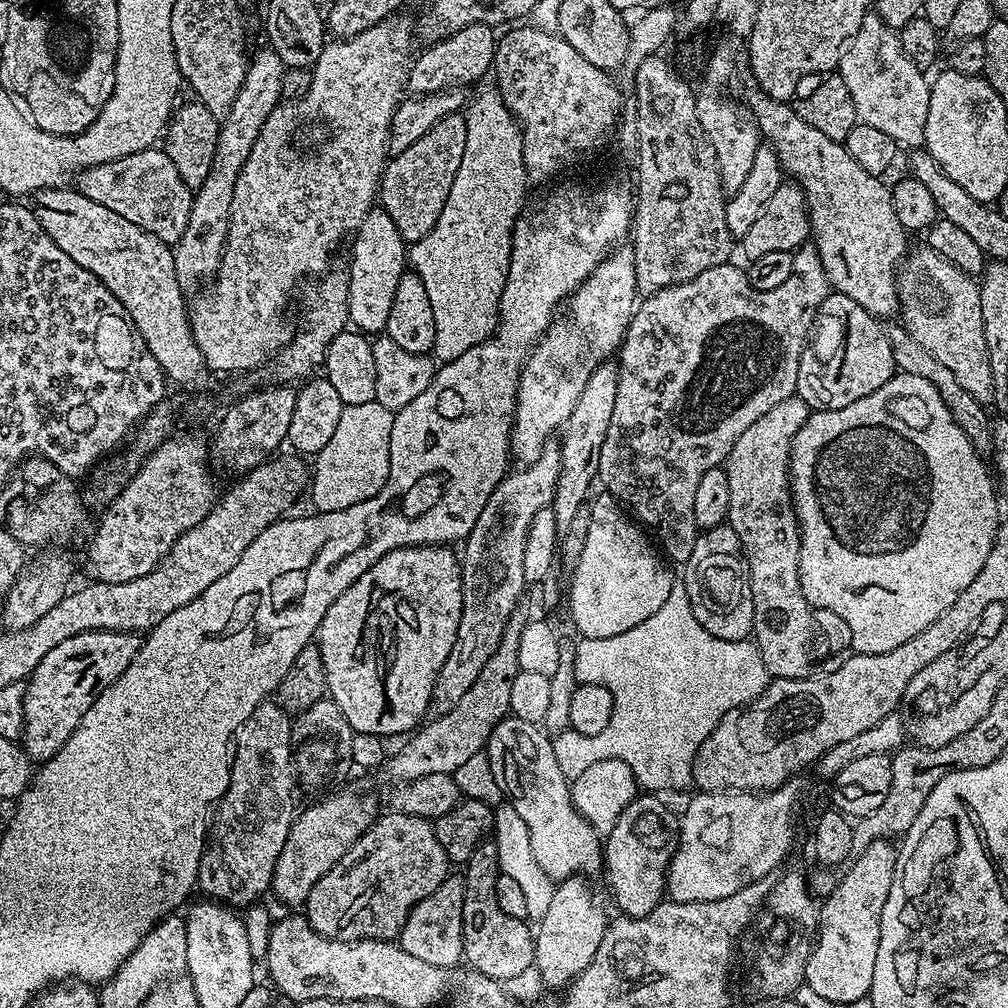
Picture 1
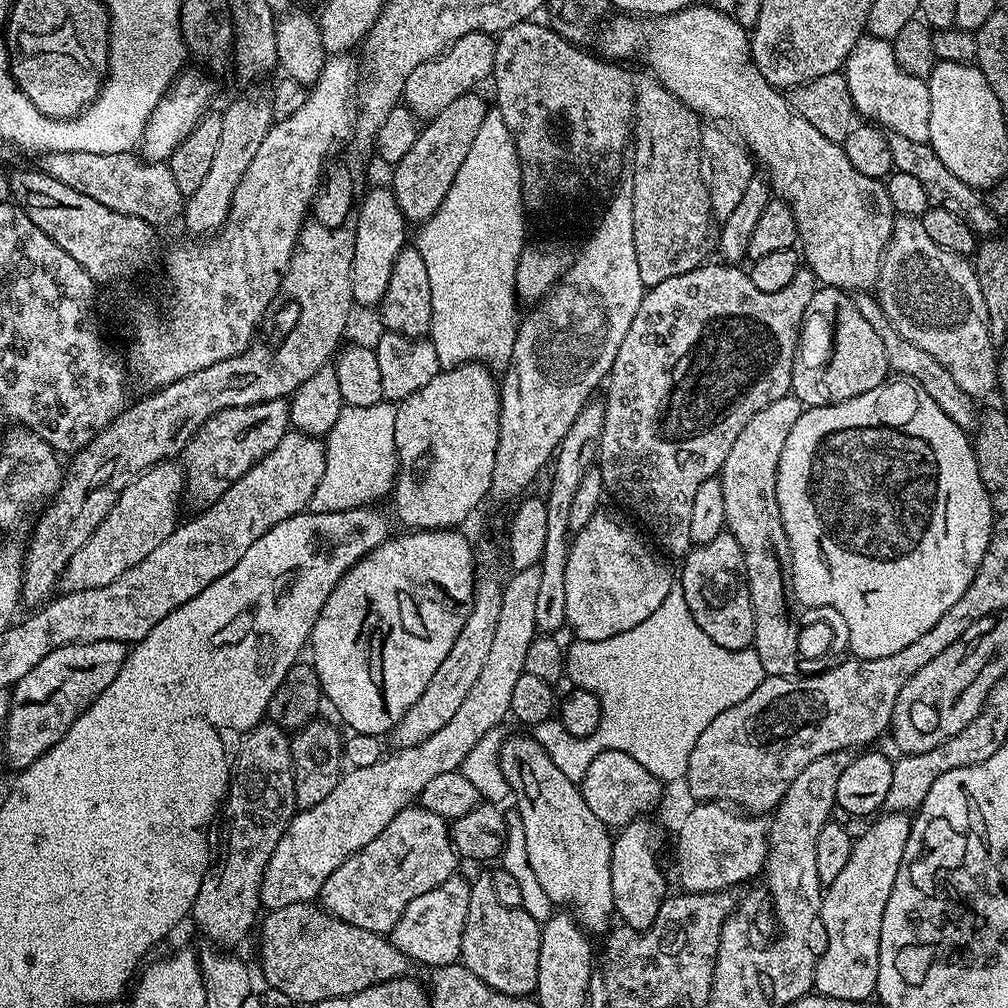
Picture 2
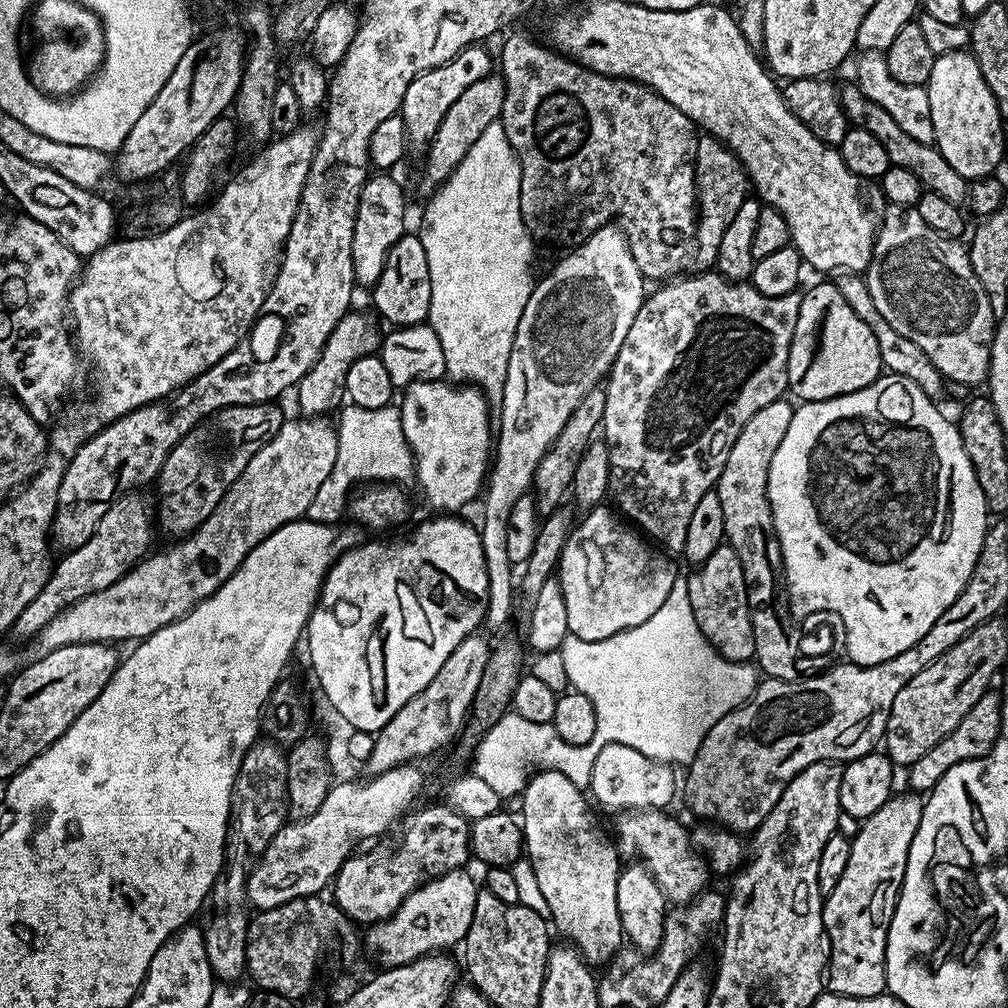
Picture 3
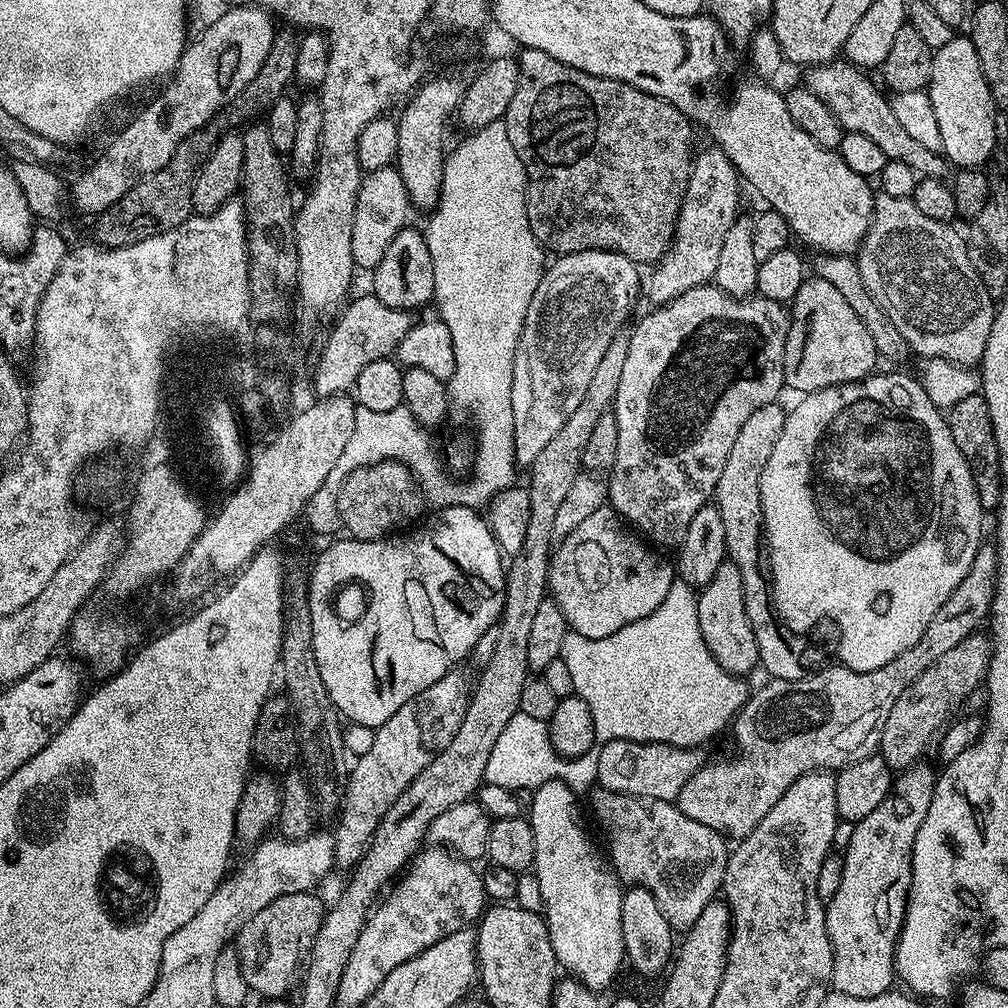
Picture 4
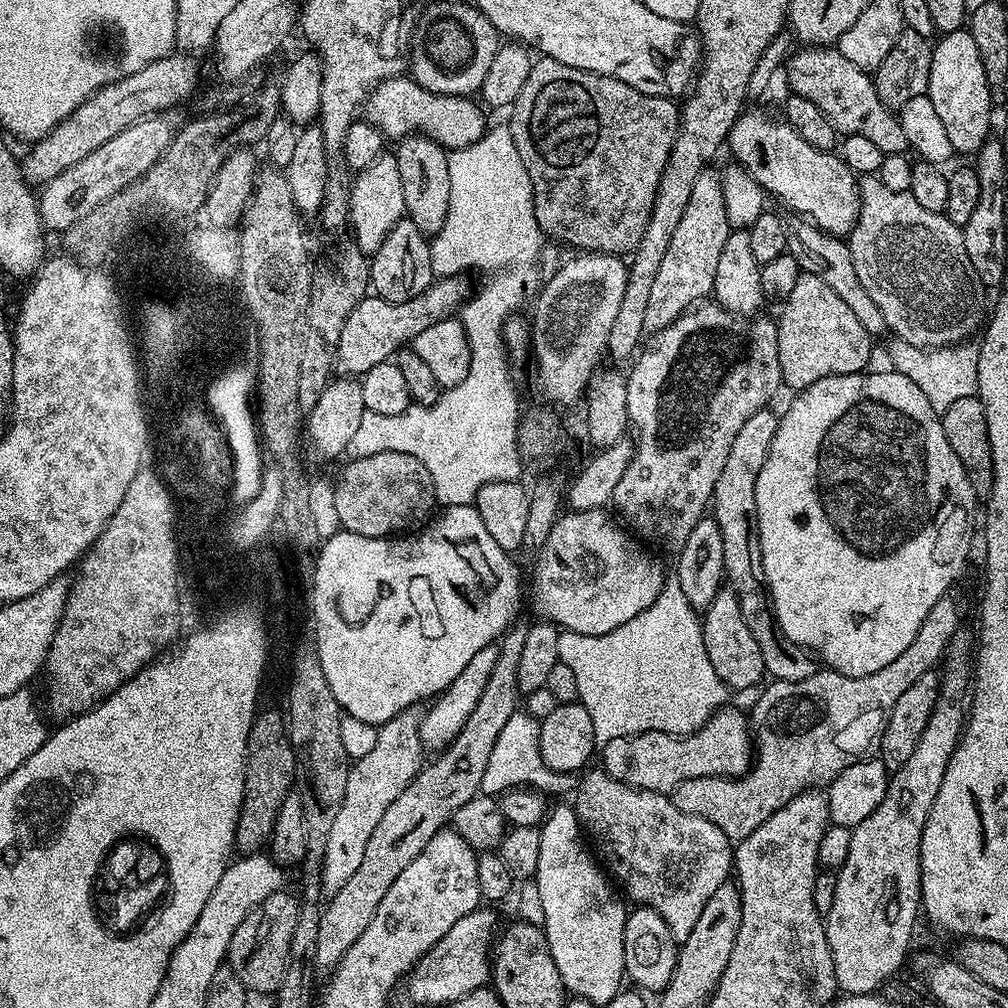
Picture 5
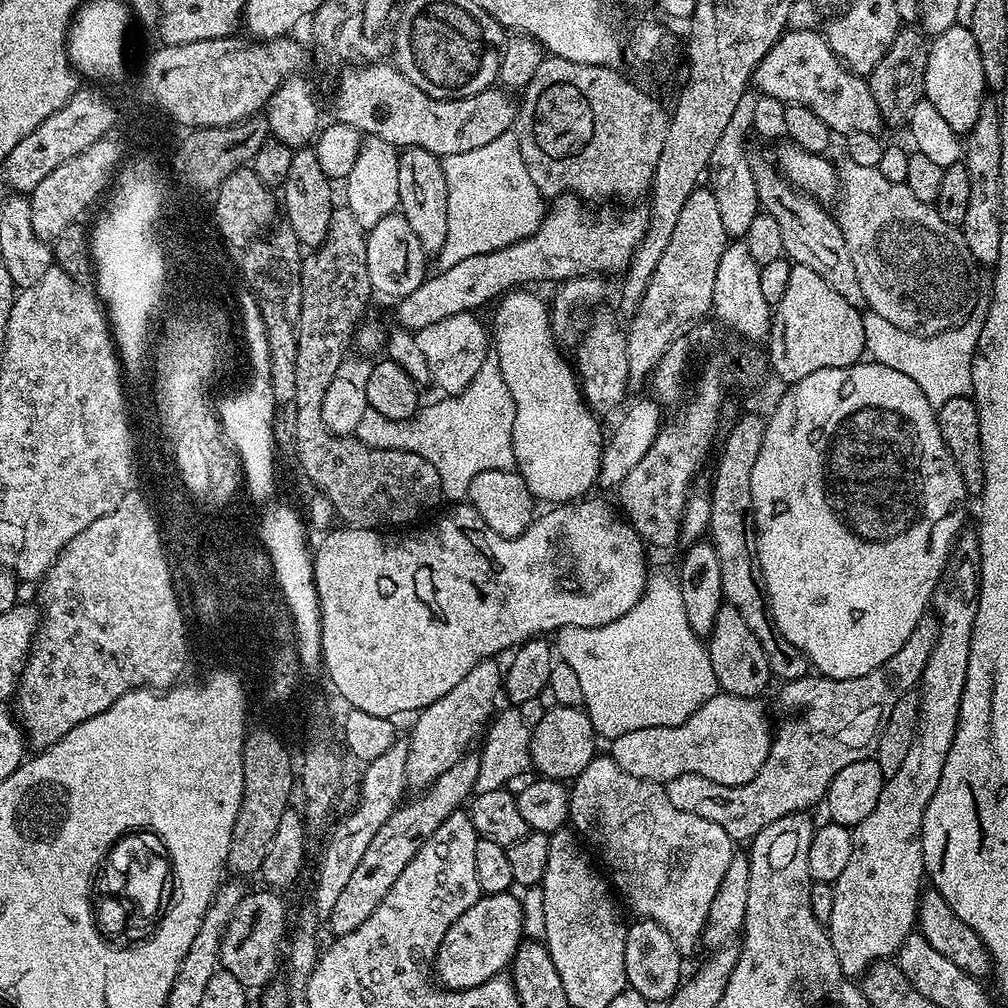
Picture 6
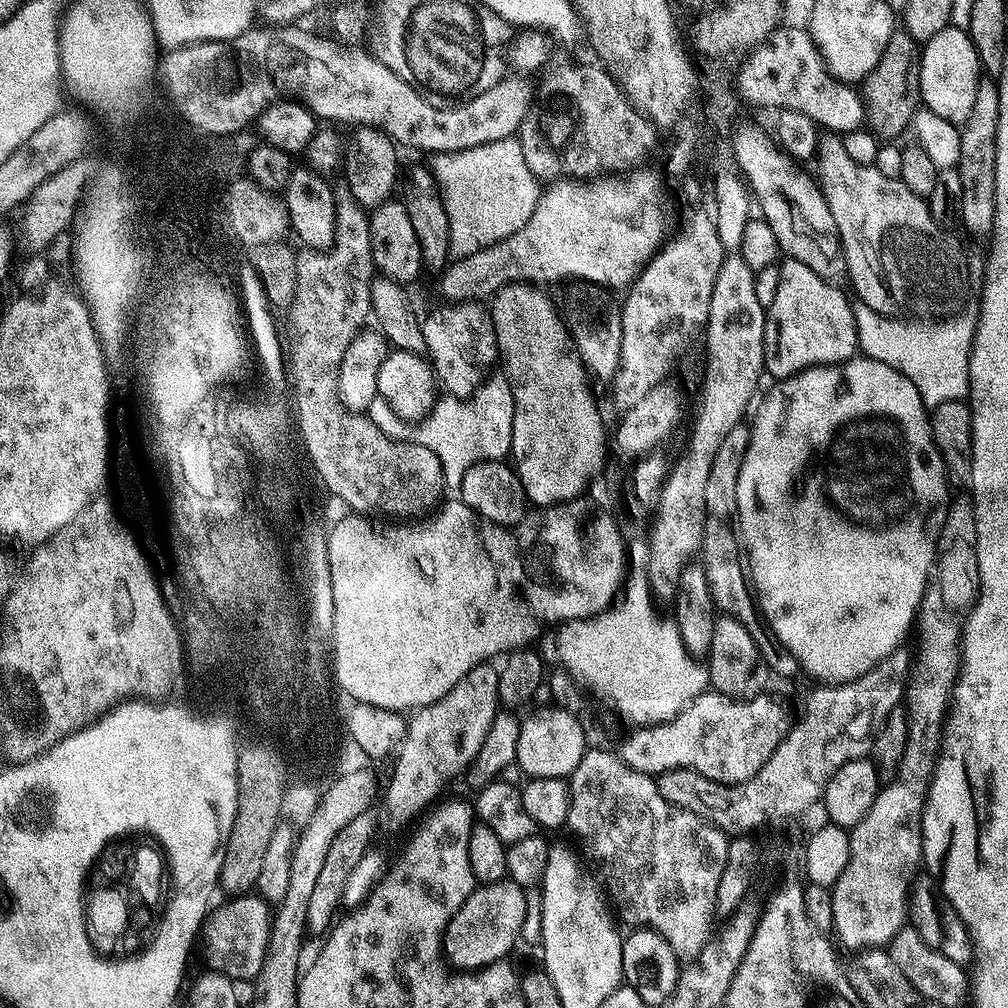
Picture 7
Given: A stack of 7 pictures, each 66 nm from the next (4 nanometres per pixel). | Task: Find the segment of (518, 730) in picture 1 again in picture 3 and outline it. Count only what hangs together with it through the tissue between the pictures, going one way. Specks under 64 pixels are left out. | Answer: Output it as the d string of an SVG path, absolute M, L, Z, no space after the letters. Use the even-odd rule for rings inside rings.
M537 771L529 777L522 799L519 815L524 830L524 852L549 903L549 917L555 931L557 928L589 965L607 965L621 951L620 944L625 943L616 893L622 857L613 837L600 829L585 789L574 786L563 774Z

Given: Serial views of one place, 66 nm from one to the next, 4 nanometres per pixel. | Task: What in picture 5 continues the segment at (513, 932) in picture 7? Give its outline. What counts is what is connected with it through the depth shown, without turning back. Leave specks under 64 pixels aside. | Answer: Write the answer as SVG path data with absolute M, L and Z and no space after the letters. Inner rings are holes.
M481 906L466 914L466 918L458 918L458 922L454 922L454 926L450 926L440 941L414 965L406 977L410 1003L447 1006L489 983L490 957L494 952L498 924L496 928L496 916L488 908L491 907Z

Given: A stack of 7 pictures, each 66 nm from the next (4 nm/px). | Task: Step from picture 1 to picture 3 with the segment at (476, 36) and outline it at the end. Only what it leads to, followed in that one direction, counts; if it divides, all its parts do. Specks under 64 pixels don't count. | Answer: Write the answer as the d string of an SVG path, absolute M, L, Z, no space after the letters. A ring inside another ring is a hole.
M479 43L468 45L450 62L442 66L434 66L434 70L426 70L406 86L406 98L402 98L402 106L398 115L406 126L406 138L413 149L427 149L428 143L438 134L438 126L442 126L442 118L446 118L446 110L454 106L454 102L466 90L466 86L474 86L482 78L493 75L494 56Z

